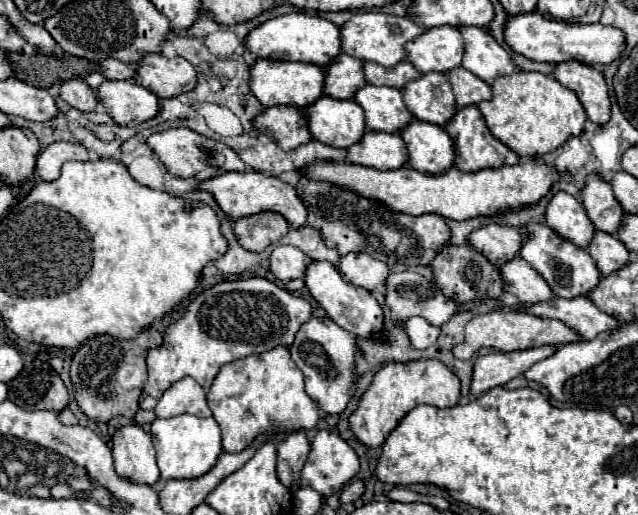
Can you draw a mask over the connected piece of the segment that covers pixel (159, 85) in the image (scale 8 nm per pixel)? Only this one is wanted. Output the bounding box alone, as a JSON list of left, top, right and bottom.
[136,54,198,98]

